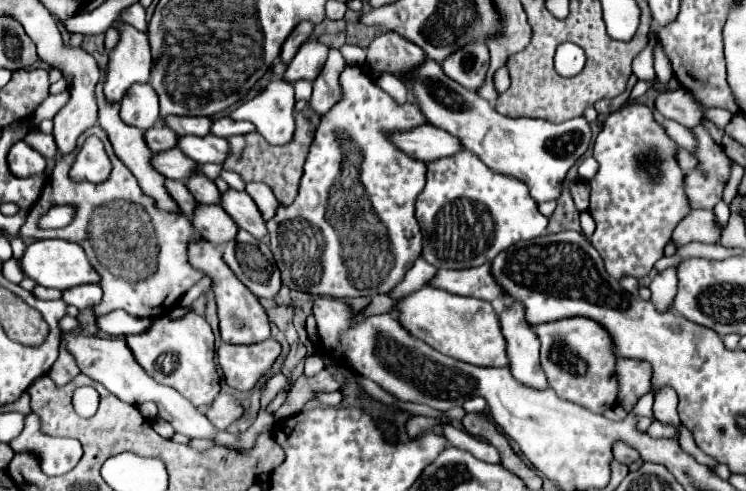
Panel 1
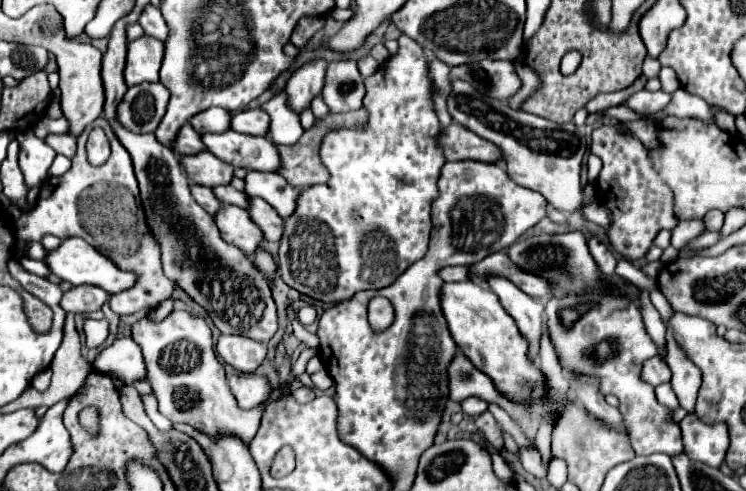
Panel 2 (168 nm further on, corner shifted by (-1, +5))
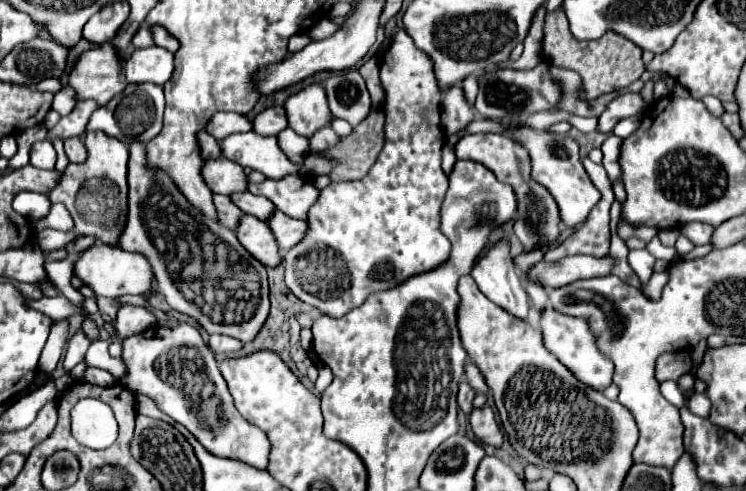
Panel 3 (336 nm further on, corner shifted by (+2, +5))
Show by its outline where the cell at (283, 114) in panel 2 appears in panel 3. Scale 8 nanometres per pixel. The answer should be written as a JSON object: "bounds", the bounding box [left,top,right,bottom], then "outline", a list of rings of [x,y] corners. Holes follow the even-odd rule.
{"bounds":[277,128,311,164],"outline":[[[291,128],[283,130],[277,138],[279,138],[281,150],[285,152],[287,158],[291,158],[293,164],[301,164],[305,160],[305,156],[311,152],[309,140],[303,138],[303,136],[299,136],[299,134],[295,134]]]}

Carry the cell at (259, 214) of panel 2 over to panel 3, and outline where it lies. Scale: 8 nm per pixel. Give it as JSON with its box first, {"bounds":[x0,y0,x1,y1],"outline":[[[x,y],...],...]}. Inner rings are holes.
{"bounds":[269,210,307,254],"outline":[[[275,210],[269,218],[269,228],[275,234],[275,240],[281,248],[281,254],[285,254],[287,250],[291,250],[293,246],[297,246],[297,242],[301,242],[301,238],[305,238],[305,230],[307,230],[307,222],[303,220],[295,220],[289,218],[287,214]]]}

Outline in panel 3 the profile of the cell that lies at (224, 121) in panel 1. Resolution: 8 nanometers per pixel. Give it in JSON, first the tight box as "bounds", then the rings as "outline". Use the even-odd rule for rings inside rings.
{"bounds":[253,106,289,136],"outline":[[[271,106],[253,120],[253,130],[261,136],[277,136],[289,126],[283,106]]]}

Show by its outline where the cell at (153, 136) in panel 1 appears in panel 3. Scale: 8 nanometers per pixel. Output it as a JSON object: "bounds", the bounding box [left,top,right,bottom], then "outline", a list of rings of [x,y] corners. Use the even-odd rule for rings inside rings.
{"bounds":[197,132,223,158],"outline":[[[199,132],[197,138],[199,138],[199,144],[201,144],[201,156],[203,158],[219,158],[219,156],[223,156],[221,148],[219,148],[219,142],[211,134]]]}

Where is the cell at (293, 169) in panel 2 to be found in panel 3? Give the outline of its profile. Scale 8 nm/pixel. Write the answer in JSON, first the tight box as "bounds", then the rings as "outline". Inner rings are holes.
{"bounds":[323,108,385,182],"outline":[[[373,108],[365,122],[361,122],[351,136],[343,138],[339,146],[323,152],[331,158],[341,160],[339,166],[329,174],[333,182],[359,180],[369,172],[383,146],[383,126],[385,114]]]}

